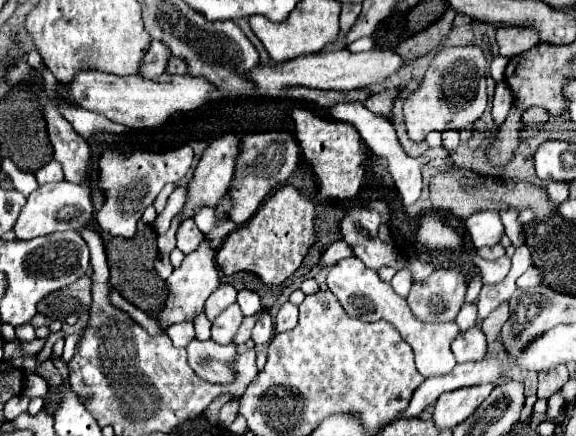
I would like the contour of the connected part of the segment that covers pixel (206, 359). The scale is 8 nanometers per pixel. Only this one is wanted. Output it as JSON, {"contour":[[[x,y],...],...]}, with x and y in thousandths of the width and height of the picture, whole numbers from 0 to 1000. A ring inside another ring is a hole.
{"contour":[[[335,778],[325,791],[328,837],[332,846],[363,878],[401,878],[408,869],[408,851],[398,833],[411,819],[411,791],[380,791],[370,778],[345,782]]]}

